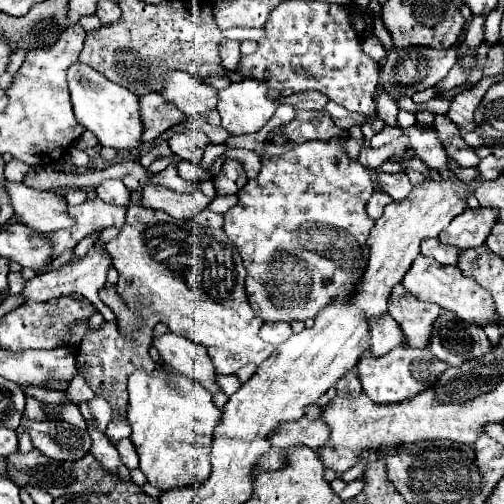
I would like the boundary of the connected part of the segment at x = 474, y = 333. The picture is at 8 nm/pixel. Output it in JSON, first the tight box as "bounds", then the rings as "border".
{"bounds":[430,315,492,367],"border":[[[452,315],[452,337],[432,337],[430,351],[434,357],[458,367],[468,359],[478,359],[480,355],[492,351],[492,343],[488,341],[484,331],[466,323],[464,327],[460,327],[460,321],[456,321],[456,317]]]}

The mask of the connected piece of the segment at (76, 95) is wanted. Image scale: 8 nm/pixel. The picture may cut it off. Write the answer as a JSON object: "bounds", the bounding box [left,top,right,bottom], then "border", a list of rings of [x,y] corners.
{"bounds":[68,63,142,149],"border":[[[72,63],[68,69],[68,91],[70,101],[74,107],[74,115],[78,123],[92,131],[100,145],[114,147],[114,149],[132,149],[140,145],[142,135],[142,121],[140,121],[140,109],[138,109],[138,97],[124,89],[118,83],[112,83],[86,63]]]}

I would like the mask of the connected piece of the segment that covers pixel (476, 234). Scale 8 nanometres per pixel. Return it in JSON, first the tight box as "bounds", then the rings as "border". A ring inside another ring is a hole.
{"bounds":[440,207,496,249],"border":[[[478,207],[478,209],[466,209],[462,215],[454,217],[454,231],[442,231],[440,241],[446,245],[454,245],[458,249],[472,249],[480,247],[492,225],[496,223],[496,211]]]}

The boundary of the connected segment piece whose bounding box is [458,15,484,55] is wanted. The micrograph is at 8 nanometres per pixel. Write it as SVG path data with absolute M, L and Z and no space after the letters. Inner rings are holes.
M474 15L472 21L466 27L466 35L462 41L462 47L458 47L458 55L466 55L468 49L476 51L482 43L482 23L484 23L484 15Z

